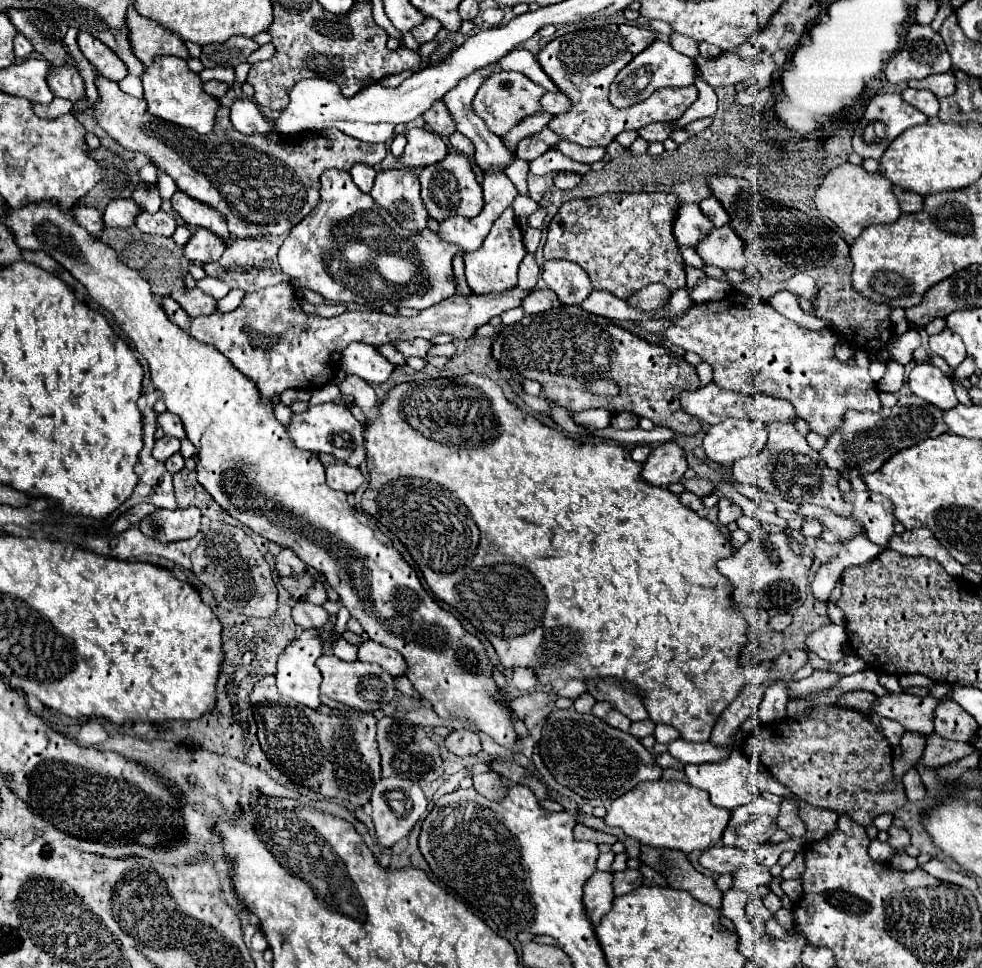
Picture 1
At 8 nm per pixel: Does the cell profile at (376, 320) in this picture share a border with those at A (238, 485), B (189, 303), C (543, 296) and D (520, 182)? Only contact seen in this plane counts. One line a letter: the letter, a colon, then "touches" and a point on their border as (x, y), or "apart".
A: touches (227, 360)
B: touches (204, 315)
C: touches (525, 297)
D: apart

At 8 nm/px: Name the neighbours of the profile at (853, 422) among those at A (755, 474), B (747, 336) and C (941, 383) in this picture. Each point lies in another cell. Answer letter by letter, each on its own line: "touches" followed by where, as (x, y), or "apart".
A: touches (829, 465)
B: touches (855, 410)
C: touches (925, 400)

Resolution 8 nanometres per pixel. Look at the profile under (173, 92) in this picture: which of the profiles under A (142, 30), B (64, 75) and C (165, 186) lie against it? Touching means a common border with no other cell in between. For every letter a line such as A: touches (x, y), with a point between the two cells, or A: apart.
A: touches (165, 55)
B: apart
C: apart

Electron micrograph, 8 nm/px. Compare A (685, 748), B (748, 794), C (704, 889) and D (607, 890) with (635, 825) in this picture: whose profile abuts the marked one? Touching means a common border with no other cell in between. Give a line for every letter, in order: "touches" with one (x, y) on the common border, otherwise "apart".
A: apart
B: touches (708, 795)
C: touches (665, 848)
D: apart

